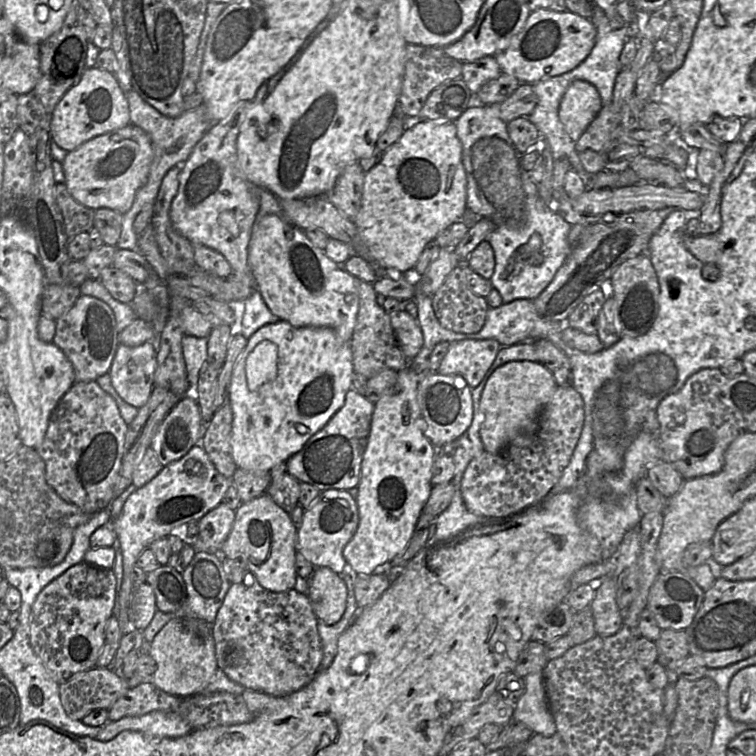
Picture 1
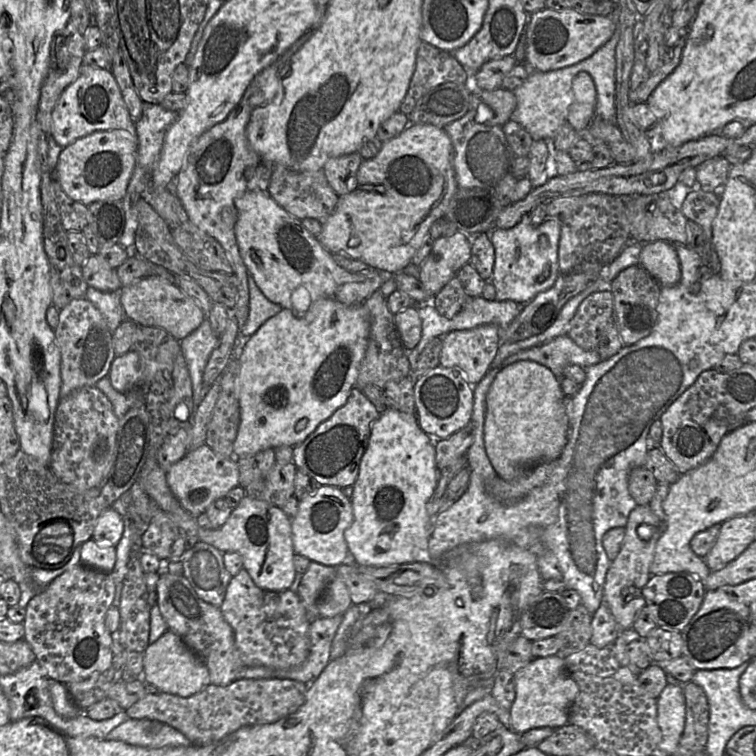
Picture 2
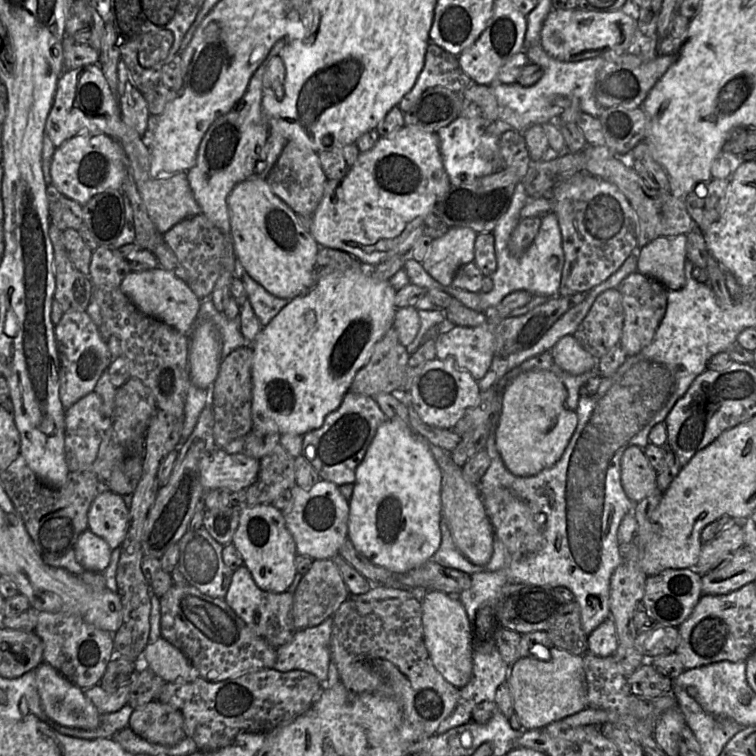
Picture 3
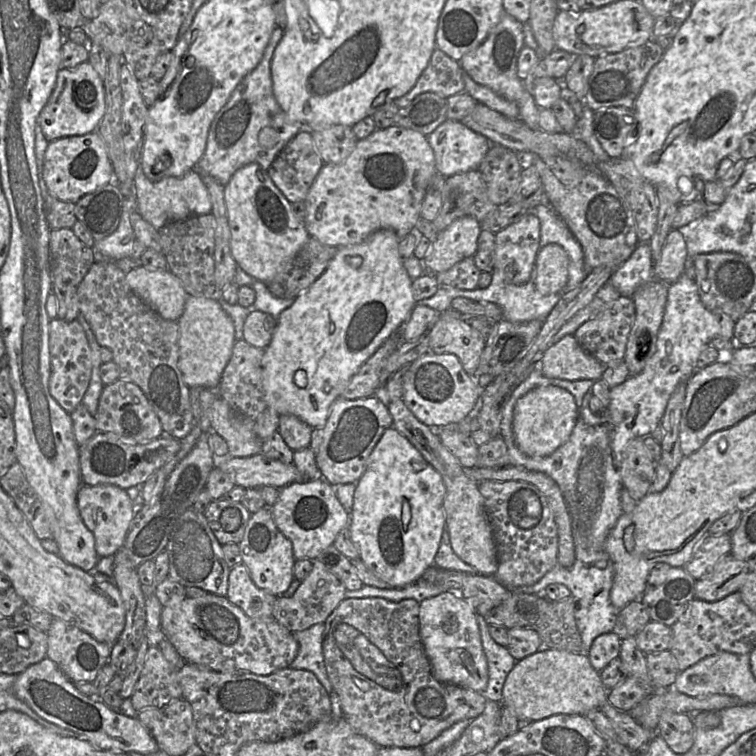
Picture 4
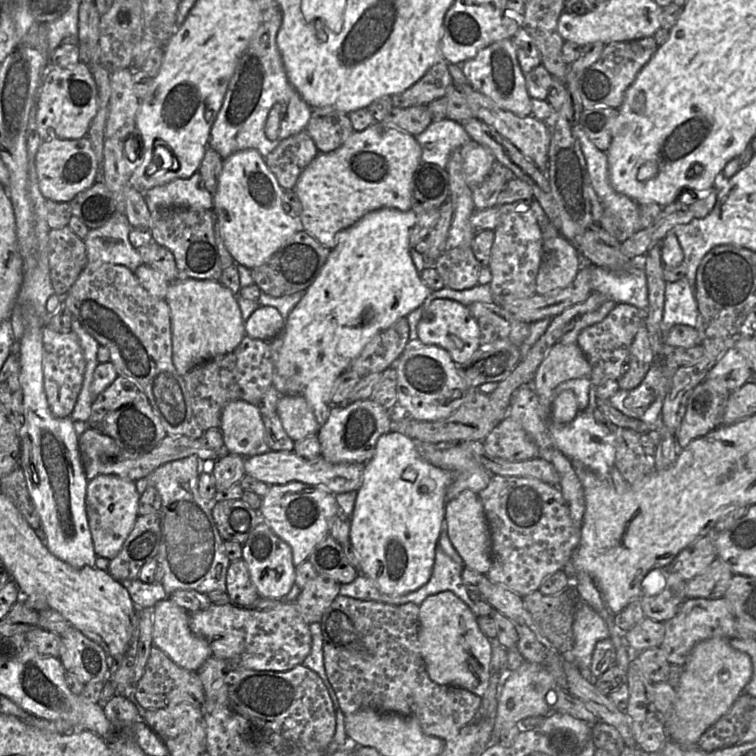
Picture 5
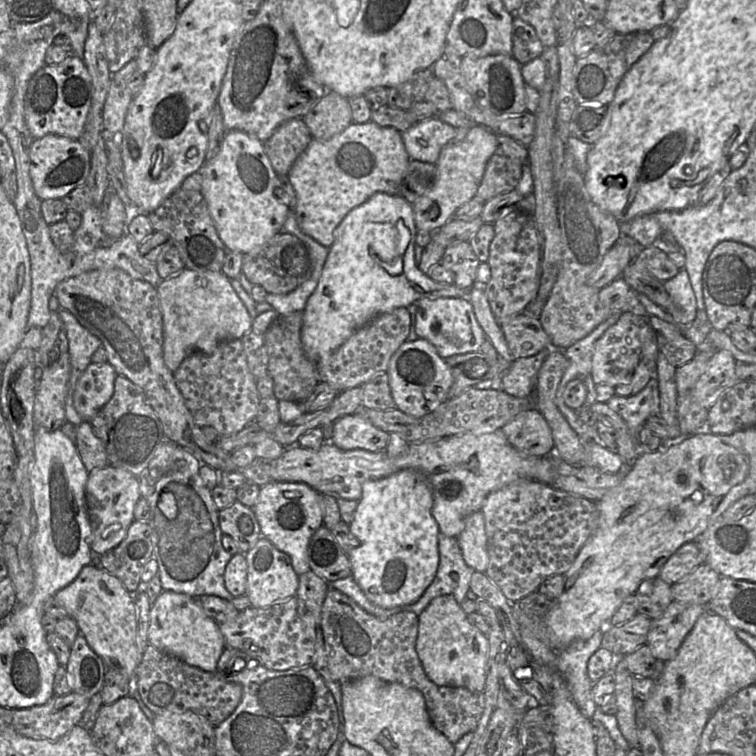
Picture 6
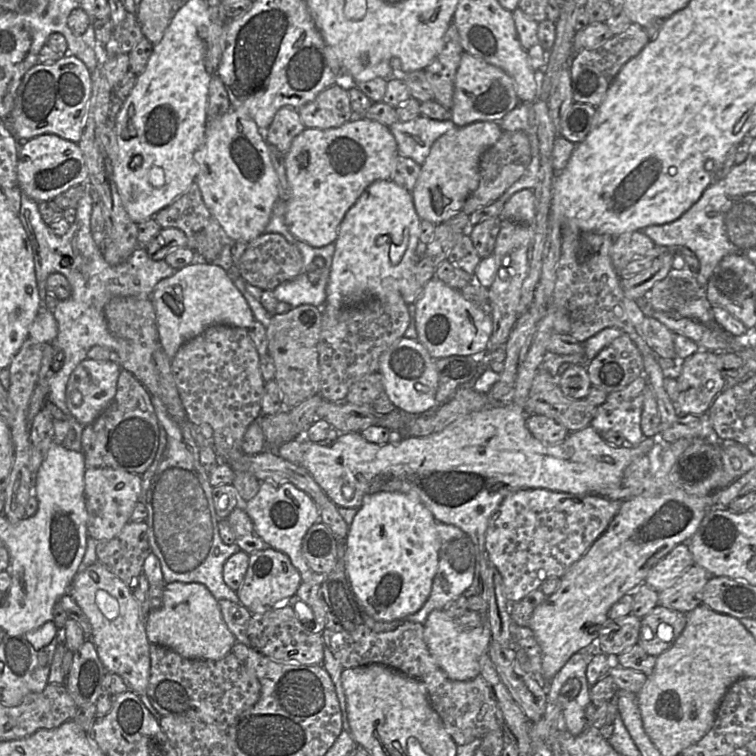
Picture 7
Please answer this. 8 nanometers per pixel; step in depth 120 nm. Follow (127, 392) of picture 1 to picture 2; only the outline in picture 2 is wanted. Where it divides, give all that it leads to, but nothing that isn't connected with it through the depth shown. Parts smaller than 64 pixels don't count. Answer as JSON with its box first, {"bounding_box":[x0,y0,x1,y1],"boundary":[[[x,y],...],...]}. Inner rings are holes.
{"bounding_box":[109,350,141,393],"boundary":[[[134,350],[114,358],[109,379],[111,385],[121,393],[127,393],[141,385],[141,367],[139,356]]]}

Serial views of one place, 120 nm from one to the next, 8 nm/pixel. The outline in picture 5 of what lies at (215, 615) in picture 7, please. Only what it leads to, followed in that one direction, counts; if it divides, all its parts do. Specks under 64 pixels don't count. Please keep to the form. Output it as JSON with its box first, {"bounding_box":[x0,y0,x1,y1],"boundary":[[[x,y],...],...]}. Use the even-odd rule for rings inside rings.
{"bounding_box":[152,598,211,672],"boundary":[[[170,598],[158,601],[153,607],[152,643],[161,649],[175,664],[189,671],[197,672],[211,657],[211,649],[205,639],[195,635],[189,627],[189,612]]]}

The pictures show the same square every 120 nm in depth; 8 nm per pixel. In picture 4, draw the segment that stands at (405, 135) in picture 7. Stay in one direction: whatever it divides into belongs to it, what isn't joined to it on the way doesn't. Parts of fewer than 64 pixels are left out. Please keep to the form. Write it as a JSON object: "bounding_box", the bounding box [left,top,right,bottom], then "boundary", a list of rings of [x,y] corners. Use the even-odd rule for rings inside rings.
{"bounding_box":[427,119,492,178],"boundary":[[[449,119],[428,135],[427,140],[434,152],[436,170],[445,178],[478,170],[492,146],[483,135]]]}

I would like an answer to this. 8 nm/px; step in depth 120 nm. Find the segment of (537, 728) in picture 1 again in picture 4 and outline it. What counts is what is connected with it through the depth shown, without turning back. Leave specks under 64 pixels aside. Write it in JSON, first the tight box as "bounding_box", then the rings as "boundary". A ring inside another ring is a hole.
{"bounding_box":[501,649,607,721],"boundary":[[[539,649],[536,653],[515,662],[506,677],[502,689],[501,704],[513,711],[518,720],[539,721],[556,714],[585,715],[588,711],[600,709],[607,701],[607,690],[600,674],[588,659],[587,654],[574,654],[557,649]]]}

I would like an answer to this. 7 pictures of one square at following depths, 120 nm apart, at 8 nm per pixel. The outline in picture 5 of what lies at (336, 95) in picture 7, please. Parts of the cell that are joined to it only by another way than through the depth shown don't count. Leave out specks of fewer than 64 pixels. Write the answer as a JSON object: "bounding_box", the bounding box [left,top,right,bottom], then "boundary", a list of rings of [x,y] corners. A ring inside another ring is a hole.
{"bounding_box":[306,107,354,153],"boundary":[[[331,107],[312,108],[306,130],[319,153],[330,153],[341,147],[354,129],[347,113]]]}

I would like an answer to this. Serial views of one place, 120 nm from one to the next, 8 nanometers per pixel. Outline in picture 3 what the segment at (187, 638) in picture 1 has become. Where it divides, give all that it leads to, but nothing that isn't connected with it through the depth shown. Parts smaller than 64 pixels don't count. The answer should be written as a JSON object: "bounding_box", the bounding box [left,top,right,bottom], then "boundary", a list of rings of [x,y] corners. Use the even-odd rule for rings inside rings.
{"bounding_box":[142,637,199,682],"boundary":[[[163,637],[153,643],[148,642],[143,651],[142,665],[165,682],[191,682],[199,677],[189,659]]]}

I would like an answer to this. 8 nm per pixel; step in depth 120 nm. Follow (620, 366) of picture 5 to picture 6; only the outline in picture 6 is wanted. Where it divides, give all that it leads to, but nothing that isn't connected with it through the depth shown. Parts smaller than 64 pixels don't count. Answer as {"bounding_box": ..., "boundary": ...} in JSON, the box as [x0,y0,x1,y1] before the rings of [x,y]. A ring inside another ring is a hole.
{"bounding_box":[590,312,647,387],"boundary":[[[632,312],[621,313],[617,322],[614,325],[610,326],[595,342],[592,355],[592,367],[590,372],[595,385],[606,384],[612,387],[616,387],[617,385],[630,382],[633,377],[634,371],[641,360],[641,341],[639,337],[640,318],[647,317],[639,316]]]}

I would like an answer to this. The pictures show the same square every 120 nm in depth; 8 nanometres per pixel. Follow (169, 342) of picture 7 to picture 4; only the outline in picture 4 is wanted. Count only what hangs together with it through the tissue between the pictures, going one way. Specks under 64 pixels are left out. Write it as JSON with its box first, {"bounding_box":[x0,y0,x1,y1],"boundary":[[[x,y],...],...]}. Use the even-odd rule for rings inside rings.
{"bounding_box":[177,295,235,389],"boundary":[[[189,295],[184,312],[177,321],[179,326],[179,368],[189,388],[218,389],[222,372],[231,358],[235,340],[232,319],[214,298]]]}

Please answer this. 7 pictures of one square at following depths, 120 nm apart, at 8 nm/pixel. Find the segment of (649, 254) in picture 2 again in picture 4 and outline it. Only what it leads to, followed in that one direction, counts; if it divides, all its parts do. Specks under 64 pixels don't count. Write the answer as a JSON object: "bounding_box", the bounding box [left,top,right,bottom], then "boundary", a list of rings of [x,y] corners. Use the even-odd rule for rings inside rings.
{"bounding_box":[654,229,689,285],"boundary":[[[672,229],[665,239],[659,258],[654,261],[654,279],[667,285],[675,283],[689,259],[684,235],[679,229]]]}

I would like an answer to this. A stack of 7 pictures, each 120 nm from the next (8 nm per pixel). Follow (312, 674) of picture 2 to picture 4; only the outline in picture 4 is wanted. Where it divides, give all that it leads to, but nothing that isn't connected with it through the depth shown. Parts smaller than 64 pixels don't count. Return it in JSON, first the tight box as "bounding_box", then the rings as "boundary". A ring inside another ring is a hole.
{"bounding_box":[289,623,333,695],"boundary":[[[318,623],[306,630],[292,632],[299,649],[289,667],[311,671],[330,695],[333,688],[326,672],[322,648],[324,630],[325,624]]]}

